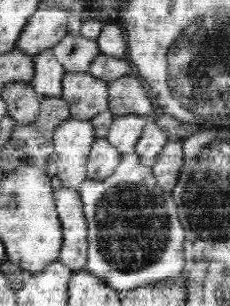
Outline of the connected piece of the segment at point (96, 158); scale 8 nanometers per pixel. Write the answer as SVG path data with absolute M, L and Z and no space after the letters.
M97 138L91 147L86 167L89 179L109 177L120 162L121 153L105 138Z

